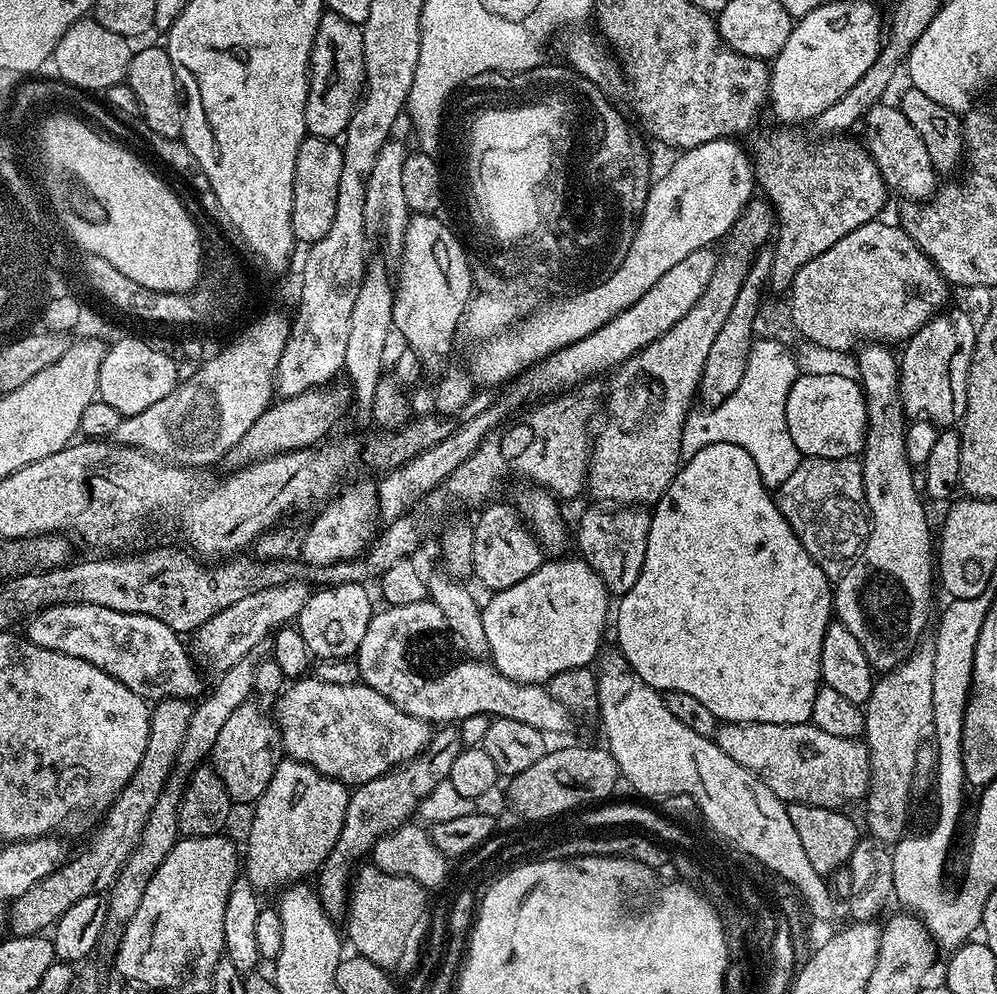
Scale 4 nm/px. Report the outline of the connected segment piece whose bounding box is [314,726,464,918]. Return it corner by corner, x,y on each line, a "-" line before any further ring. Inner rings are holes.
439,727
420,755
392,769
385,776
379,776
351,789
346,806
346,818
342,822
342,830
336,847
324,859
315,877
317,880
314,880
316,895
319,896
324,911
329,916
339,918
345,915
350,895
350,881
354,876
352,863
359,856
367,857
372,851
373,844
381,836
386,835
387,832
393,832
402,824
409,823
419,813
420,804
428,797
430,790
434,790
434,786
448,780
451,766
457,761
463,749
457,727

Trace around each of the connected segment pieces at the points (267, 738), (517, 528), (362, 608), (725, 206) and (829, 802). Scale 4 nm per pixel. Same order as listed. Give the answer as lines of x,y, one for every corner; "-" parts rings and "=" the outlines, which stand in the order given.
244,703
230,714
210,751
210,766
218,778
222,778
230,798
237,805
251,805
259,800
266,786
270,786
270,778
274,778
278,763
276,748
278,752
281,747
280,729
276,727
275,719
264,713
262,705
254,703
=
489,503
483,509
485,512
477,520
474,520
473,527
473,568
471,575
480,579
488,587
488,590
509,588
514,586
514,582
522,582
522,578
530,578
530,574
534,574
534,570
538,570
546,559
545,549
541,548
540,541
532,535
532,529
514,511
513,505
511,508
508,504
496,503
=
333,584
317,587
309,595
306,606
300,611
298,627
309,653
317,661
355,657
362,638
366,638
366,626
370,626
374,615
368,590
362,584
=
735,139
715,140
714,142
702,142
702,146
681,151
680,156
668,168
668,173
660,181
653,183
648,189
647,207
652,207
652,220
641,219
636,226
636,238
634,250
624,253
628,264
622,262
624,268
618,266
610,278
606,278
606,286
616,286
620,292
626,292
628,302
626,306
634,306
670,266
682,262
686,254
694,254
694,250
707,248
715,245
715,240
723,241
728,233
732,231
734,222
744,212
748,201
753,199
754,189
757,187
754,175
754,160
739,148
=
721,723
714,737
716,745
750,770
786,805
806,804
824,809
843,809
868,793
871,764
865,741
839,738
811,724

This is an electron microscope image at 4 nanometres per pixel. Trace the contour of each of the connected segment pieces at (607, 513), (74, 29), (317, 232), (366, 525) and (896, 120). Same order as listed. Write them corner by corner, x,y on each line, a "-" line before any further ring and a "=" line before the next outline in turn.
596,506
588,508
580,516
576,528
574,524
574,544
580,547
579,555
594,569
607,586
613,597
619,598
631,590
634,582
638,582
638,574
642,574
642,562
646,558
646,542
650,534
652,513
644,506
=
85,18
74,22
52,51
51,67
56,67
55,75
73,89
89,88
92,92
103,93
110,86
125,83
134,48
125,37
106,30
95,18
=
305,135
294,166
292,232
297,241
313,244
330,231
338,203
338,178
342,178
343,161
344,149
336,140
323,140
317,136
=
360,484
342,496
315,513
313,520
316,521
304,532
302,556
309,564
333,564
339,560
357,559
374,540
373,533
368,531
372,528
372,519
375,521
378,516
376,484
=
879,102
873,105
863,116
863,139
866,141
868,153
874,158
885,184
895,195
897,192
900,198
923,202
929,199
938,187
936,167
933,166
930,154
926,151
926,142
922,142
918,130
910,126
906,114
902,114
902,110
895,103
886,103

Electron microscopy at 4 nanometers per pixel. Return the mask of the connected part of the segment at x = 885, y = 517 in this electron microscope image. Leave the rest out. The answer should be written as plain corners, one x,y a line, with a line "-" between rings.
868,342
859,349
860,352
860,374
858,373
858,381
864,391
868,408
868,429
862,451
862,467
864,469
864,493
868,499
868,514
870,517
870,527
868,529
868,541
865,542
863,550
859,556
844,569
844,575
839,577
834,584
834,616
835,619
850,630
850,634
854,634
854,638
858,638
862,650
866,654
866,658
871,662
873,669
877,673
885,674
899,667
901,663
919,646
921,640
925,639
924,632
934,620
934,612
932,616
932,584
934,588
934,532
927,520
927,511
925,501
922,499
917,490
914,490
911,472
913,464
906,458
906,442
904,441
904,429
906,427
906,413
904,411
904,403
900,397
900,362
897,353
892,353
891,347
885,346
880,342

